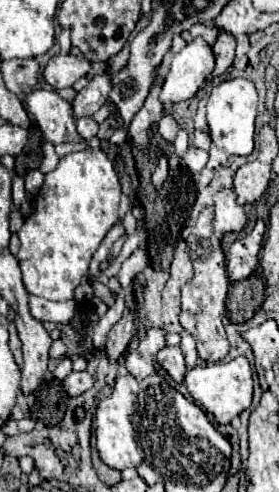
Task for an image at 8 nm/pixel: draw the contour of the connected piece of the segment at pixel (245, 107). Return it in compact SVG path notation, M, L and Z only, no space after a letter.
M232 78L216 84L208 98L208 132L212 142L236 156L248 156L254 150L254 120L256 120L256 104L258 94L250 80L246 78Z

